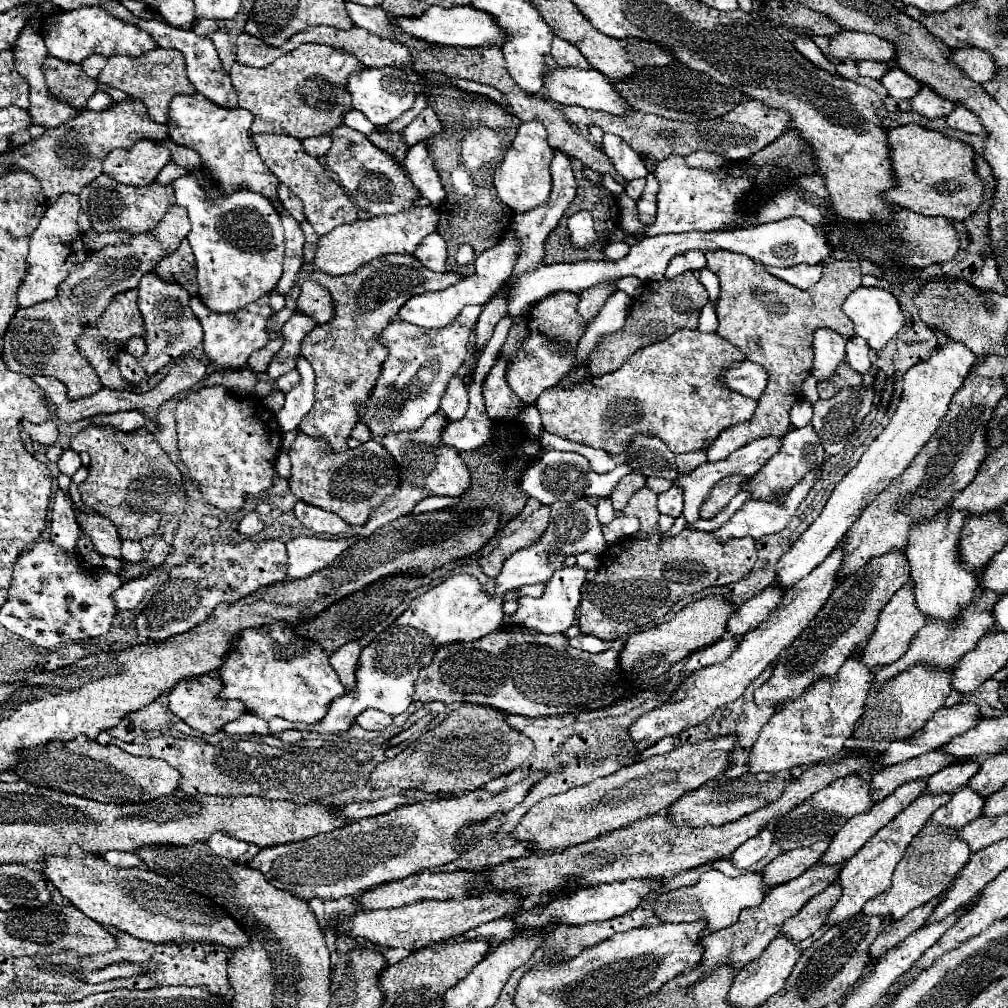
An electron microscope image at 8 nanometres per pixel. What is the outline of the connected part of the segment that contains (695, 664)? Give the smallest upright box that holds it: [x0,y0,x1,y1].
[682,639,738,675]

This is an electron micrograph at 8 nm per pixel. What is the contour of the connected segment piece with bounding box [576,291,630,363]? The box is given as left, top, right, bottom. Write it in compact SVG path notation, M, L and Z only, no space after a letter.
M624 291L612 293L612 295L606 299L606 303L604 303L604 307L600 309L600 313L596 315L596 319L588 325L584 337L580 339L578 351L576 351L578 359L586 363L590 351L594 349L594 343L596 343L602 335L612 333L612 331L618 331L618 329L624 325L628 313L630 313L630 297L628 297Z

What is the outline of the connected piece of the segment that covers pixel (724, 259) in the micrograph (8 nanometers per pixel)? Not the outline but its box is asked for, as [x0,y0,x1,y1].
[706,251,862,463]

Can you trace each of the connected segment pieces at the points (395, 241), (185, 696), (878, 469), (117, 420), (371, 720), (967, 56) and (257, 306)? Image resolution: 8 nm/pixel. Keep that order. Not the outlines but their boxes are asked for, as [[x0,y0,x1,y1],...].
[[316,207,438,273],[168,673,246,735],[776,339,978,589],[93,411,144,431],[356,709,392,731],[952,49,996,83],[190,295,272,369]]

